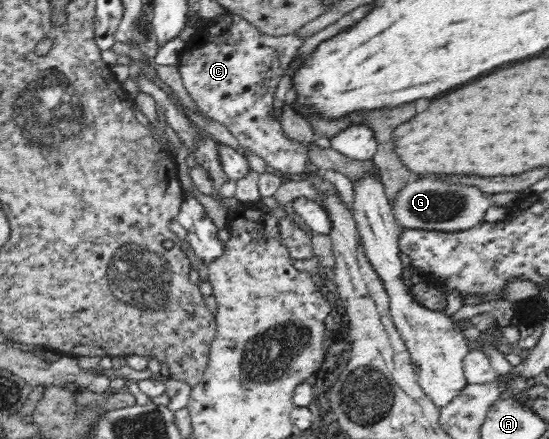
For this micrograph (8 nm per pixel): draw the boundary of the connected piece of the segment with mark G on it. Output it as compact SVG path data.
M412 178L398 196L389 202L395 224L402 229L438 230L439 232L464 232L485 222L486 211L494 205L494 192L482 192L476 186L450 184L446 178Z

